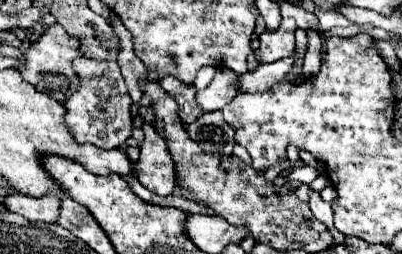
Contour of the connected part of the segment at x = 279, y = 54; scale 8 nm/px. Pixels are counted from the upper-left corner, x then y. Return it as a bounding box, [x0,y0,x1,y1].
[255,19,297,65]

